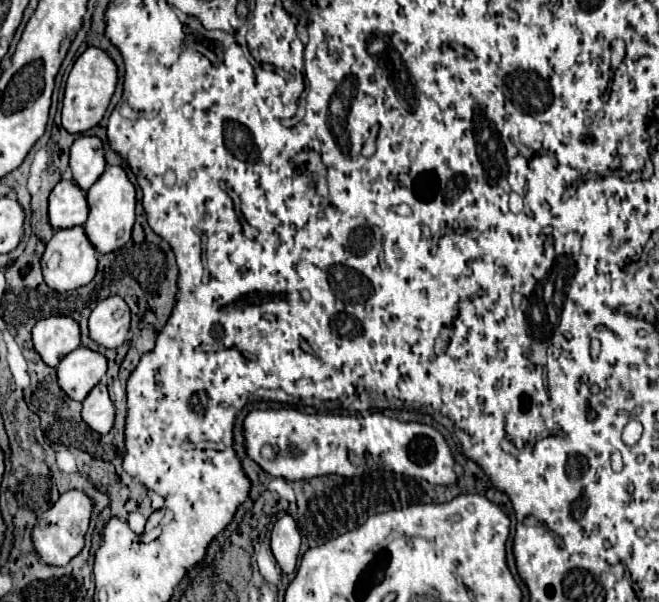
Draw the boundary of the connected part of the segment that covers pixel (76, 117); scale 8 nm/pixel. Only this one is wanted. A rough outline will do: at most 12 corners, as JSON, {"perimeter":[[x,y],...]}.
{"perimeter":[[99,48],[73,64],[61,126],[97,126],[117,86],[117,66]]}

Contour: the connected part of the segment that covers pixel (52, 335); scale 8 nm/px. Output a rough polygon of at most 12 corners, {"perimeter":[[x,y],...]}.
{"perimeter":[[65,316],[43,318],[31,342],[55,368],[79,348],[79,324]]}

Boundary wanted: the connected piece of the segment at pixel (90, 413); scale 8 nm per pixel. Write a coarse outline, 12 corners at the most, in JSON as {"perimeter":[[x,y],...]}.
{"perimeter":[[97,384],[81,404],[83,422],[107,434],[115,416],[107,386]]}

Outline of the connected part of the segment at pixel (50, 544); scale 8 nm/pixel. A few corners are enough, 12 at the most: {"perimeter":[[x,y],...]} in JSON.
{"perimeter":[[69,490],[31,530],[43,564],[67,566],[83,548],[91,500]]}

